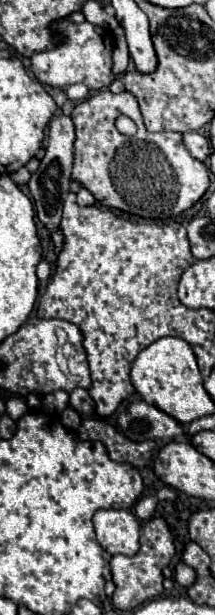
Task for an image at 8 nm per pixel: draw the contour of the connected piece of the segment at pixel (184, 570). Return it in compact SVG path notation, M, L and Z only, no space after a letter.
M180 562L174 568L173 578L178 584L187 588L188 586L191 586L196 579L195 571L183 562Z

